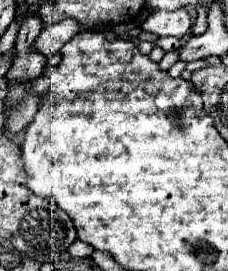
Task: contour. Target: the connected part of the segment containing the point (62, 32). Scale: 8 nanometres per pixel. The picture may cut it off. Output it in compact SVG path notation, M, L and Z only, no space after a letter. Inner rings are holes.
M62 20L60 24L52 24L48 28L42 28L40 36L36 38L36 50L44 56L52 56L60 52L60 48L80 32L82 28L76 28L76 20Z

